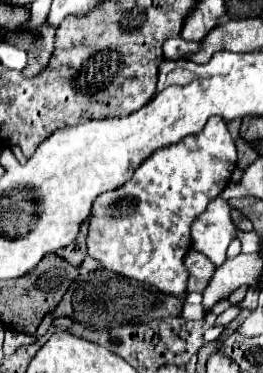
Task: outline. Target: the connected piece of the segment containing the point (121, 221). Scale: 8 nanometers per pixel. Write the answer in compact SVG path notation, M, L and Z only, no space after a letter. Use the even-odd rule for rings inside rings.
M211 117L199 135L189 135L179 143L157 149L145 163L141 163L131 181L99 195L93 201L87 233L87 255L97 259L103 269L153 285L157 291L173 295L177 299L187 297L189 271L185 267L185 255L191 249L191 225L207 211L207 205L221 195L237 169L237 149L231 133L221 117Z

